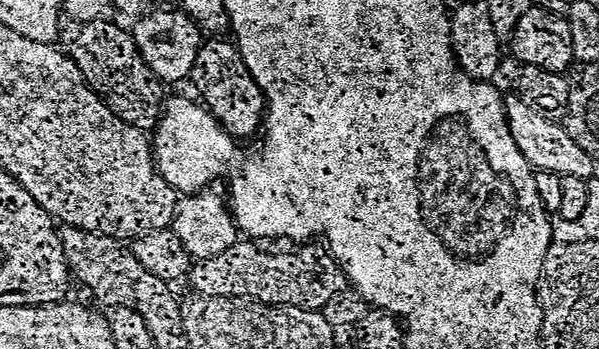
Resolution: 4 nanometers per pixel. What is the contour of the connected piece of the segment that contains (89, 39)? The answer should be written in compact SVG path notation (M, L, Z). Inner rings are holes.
M91 22L81 28L72 57L84 73L88 85L104 100L108 109L116 113L116 117L136 129L153 132L162 121L167 88L145 63L131 32L126 27L106 22Z

